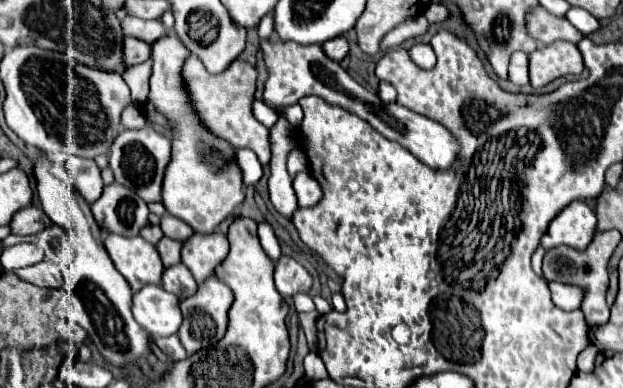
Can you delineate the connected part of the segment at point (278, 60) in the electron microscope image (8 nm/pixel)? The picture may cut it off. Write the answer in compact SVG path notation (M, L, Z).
M277 36L263 40L261 50L265 56L265 64L269 68L269 80L265 84L265 104L273 108L277 114L283 114L283 110L291 104L297 104L297 100L305 94L317 94L323 100L331 104L341 104L349 112L361 116L377 132L381 132L389 140L397 140L403 148L407 148L417 160L427 164L433 170L449 170L453 162L459 156L459 142L457 138L439 122L429 120L427 116L421 116L417 112L411 112L405 106L399 106L397 102L385 104L375 92L367 92L363 86L359 86L347 72L345 68L329 60L329 56L323 52L319 44L309 44L301 46L291 40L281 40Z

